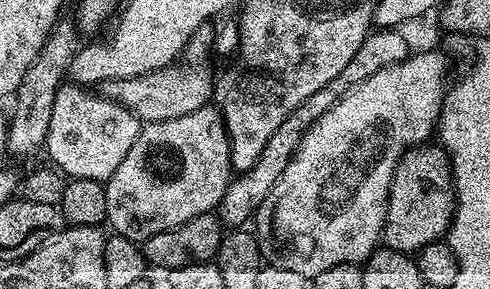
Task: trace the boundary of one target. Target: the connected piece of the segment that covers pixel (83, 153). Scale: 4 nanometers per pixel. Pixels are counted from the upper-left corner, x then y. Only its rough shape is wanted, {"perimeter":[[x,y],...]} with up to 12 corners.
{"perimeter":[[85,85],[54,100],[44,149],[105,183],[143,122]]}

